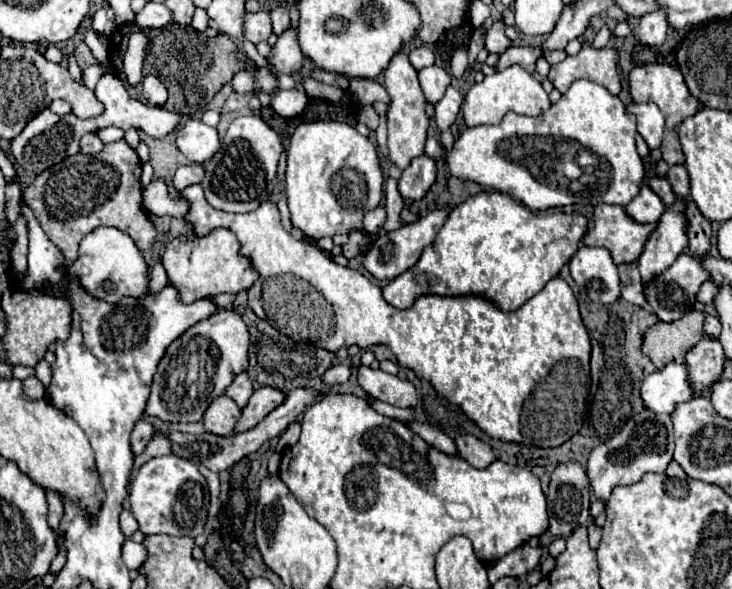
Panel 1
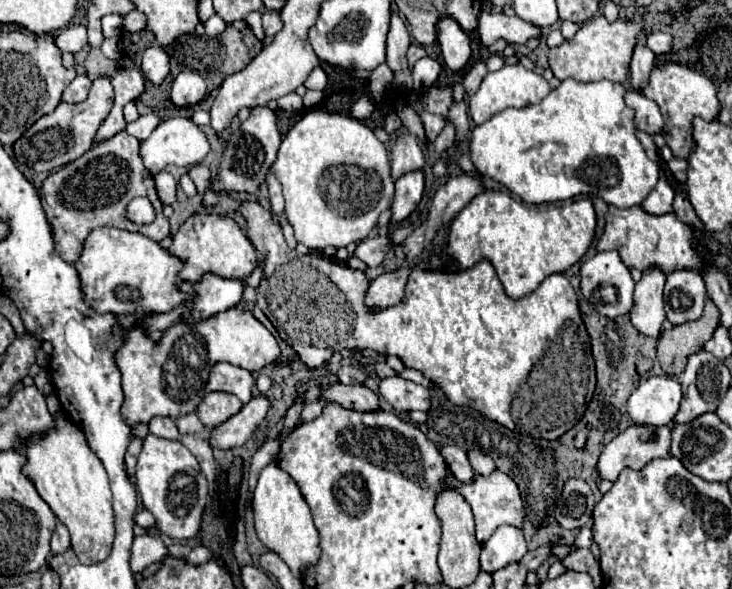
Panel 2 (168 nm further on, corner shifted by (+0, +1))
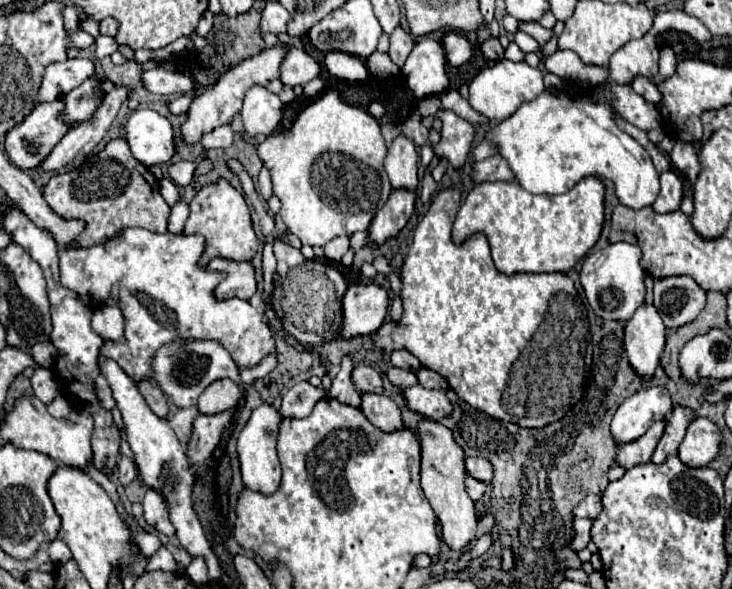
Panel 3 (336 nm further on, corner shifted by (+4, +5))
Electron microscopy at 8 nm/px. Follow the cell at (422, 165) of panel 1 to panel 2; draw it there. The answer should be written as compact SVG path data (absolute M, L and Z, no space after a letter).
M407 172L395 182L395 198L391 204L391 222L399 224L403 222L419 204L423 196L423 172Z

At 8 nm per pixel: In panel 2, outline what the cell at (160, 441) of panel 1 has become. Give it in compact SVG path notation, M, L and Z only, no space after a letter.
M165 416L165 418L153 418L149 422L149 432L155 434L155 436L161 436L161 438L171 438L171 440L179 438L175 420L169 418L169 416Z

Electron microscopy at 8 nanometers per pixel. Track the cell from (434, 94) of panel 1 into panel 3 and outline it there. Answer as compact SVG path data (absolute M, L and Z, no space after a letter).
M419 38L403 66L403 74L417 98L441 94L449 86L443 46L431 38Z

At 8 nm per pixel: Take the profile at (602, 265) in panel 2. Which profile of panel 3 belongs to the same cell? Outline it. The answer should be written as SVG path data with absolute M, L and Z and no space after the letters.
M615 242L603 250L593 252L583 262L583 268L579 272L579 282L585 290L585 296L593 308L593 312L599 318L625 322L633 316L637 306L643 304L643 300L645 300L645 286L643 286L645 270L641 268L639 258L641 258L639 246L633 246L627 242Z

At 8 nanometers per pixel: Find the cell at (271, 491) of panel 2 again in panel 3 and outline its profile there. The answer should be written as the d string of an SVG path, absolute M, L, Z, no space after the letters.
M261 404L251 414L247 426L241 430L239 440L237 440L237 452L239 452L239 460L241 460L241 474L243 474L245 488L265 494L265 496L275 494L275 490L279 490L279 484L281 484L281 466L279 466L277 450L275 450L279 422L281 422L279 412L269 404Z

